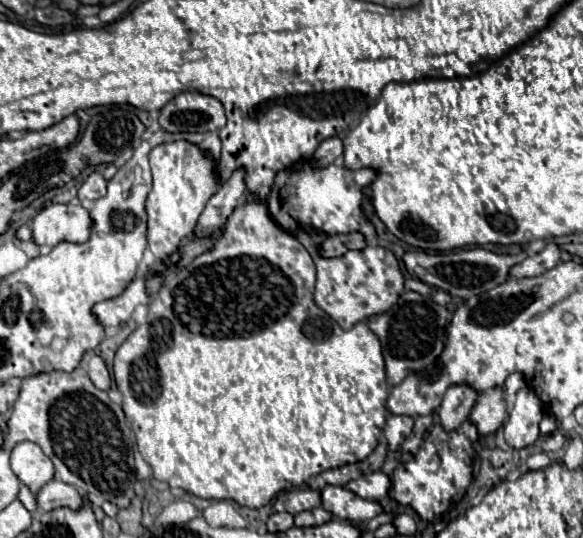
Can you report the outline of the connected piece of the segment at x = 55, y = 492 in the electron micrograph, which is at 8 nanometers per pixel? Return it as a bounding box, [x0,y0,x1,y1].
[36,481,82,511]

